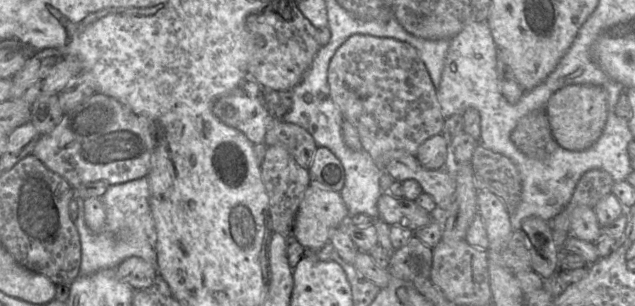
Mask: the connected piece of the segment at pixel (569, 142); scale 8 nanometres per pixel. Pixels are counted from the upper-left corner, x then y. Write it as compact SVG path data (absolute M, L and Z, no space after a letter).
M569 85L550 97L545 112L558 145L569 151L583 151L591 147L603 133L608 117L608 93L598 85Z

